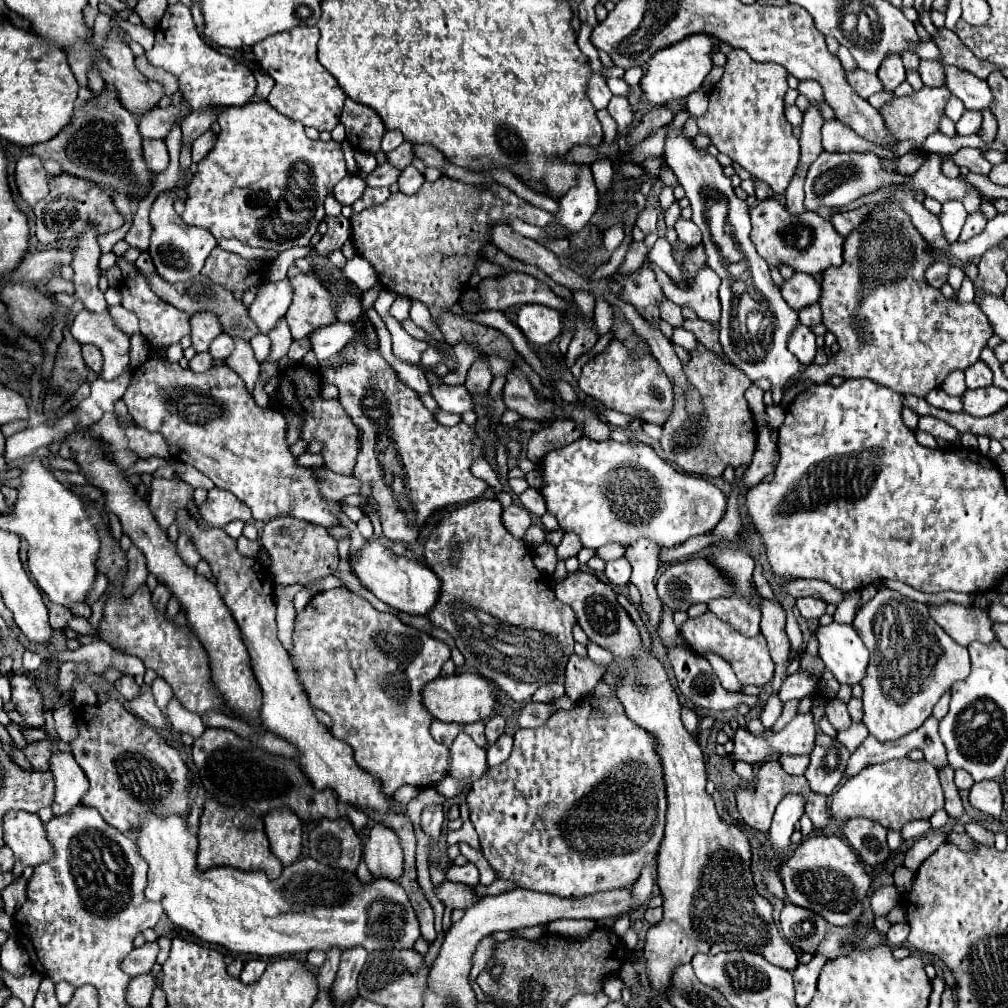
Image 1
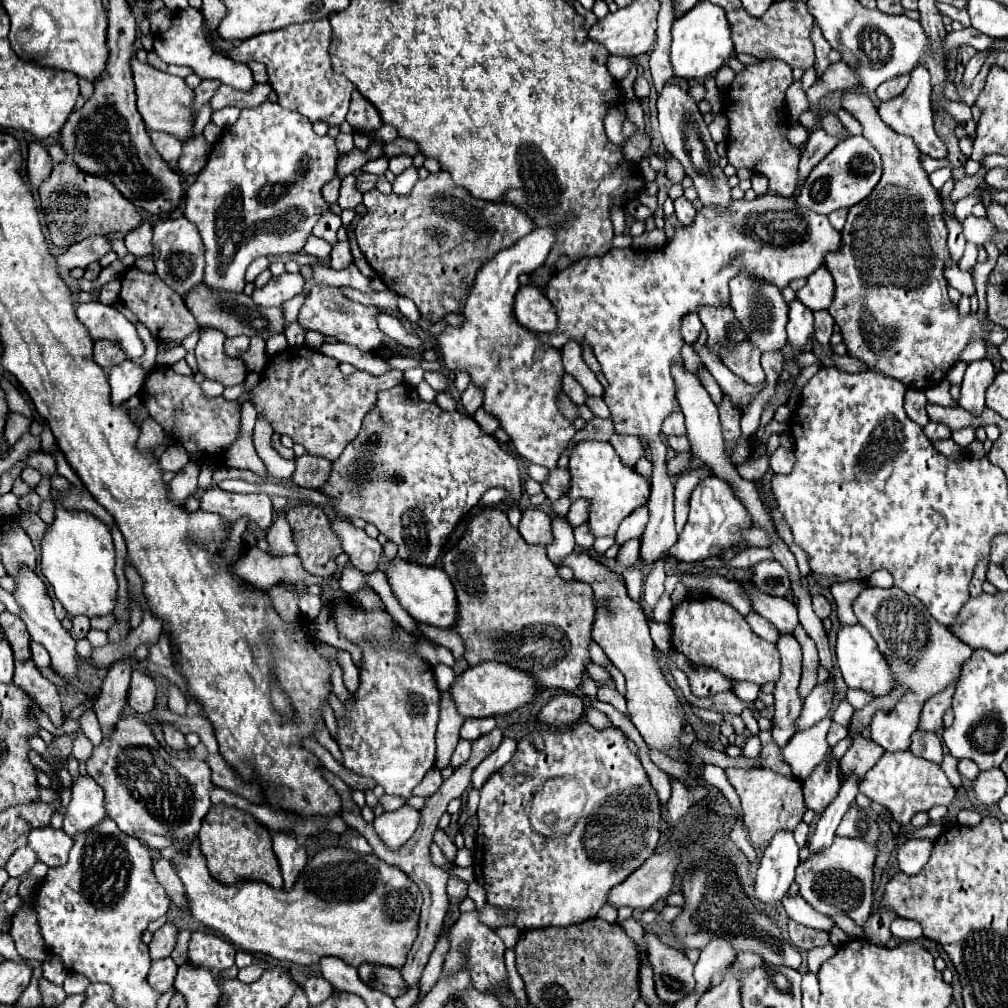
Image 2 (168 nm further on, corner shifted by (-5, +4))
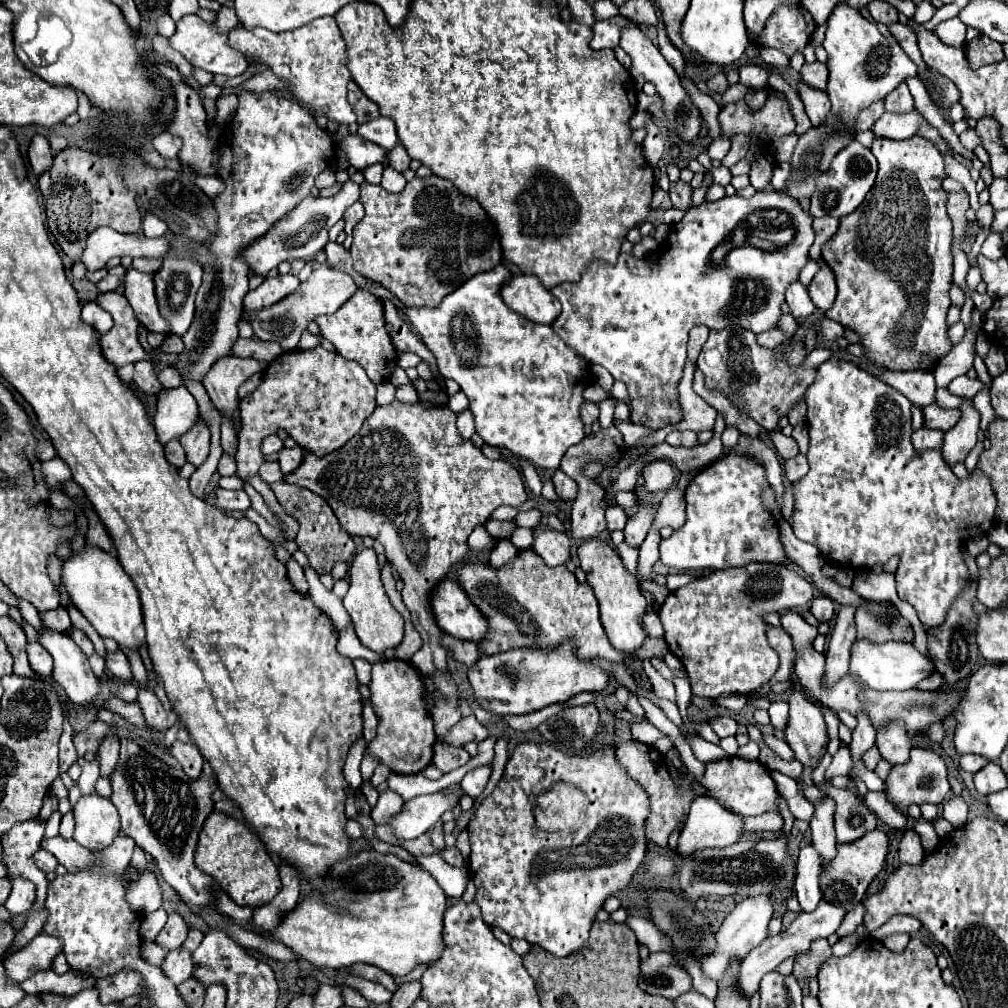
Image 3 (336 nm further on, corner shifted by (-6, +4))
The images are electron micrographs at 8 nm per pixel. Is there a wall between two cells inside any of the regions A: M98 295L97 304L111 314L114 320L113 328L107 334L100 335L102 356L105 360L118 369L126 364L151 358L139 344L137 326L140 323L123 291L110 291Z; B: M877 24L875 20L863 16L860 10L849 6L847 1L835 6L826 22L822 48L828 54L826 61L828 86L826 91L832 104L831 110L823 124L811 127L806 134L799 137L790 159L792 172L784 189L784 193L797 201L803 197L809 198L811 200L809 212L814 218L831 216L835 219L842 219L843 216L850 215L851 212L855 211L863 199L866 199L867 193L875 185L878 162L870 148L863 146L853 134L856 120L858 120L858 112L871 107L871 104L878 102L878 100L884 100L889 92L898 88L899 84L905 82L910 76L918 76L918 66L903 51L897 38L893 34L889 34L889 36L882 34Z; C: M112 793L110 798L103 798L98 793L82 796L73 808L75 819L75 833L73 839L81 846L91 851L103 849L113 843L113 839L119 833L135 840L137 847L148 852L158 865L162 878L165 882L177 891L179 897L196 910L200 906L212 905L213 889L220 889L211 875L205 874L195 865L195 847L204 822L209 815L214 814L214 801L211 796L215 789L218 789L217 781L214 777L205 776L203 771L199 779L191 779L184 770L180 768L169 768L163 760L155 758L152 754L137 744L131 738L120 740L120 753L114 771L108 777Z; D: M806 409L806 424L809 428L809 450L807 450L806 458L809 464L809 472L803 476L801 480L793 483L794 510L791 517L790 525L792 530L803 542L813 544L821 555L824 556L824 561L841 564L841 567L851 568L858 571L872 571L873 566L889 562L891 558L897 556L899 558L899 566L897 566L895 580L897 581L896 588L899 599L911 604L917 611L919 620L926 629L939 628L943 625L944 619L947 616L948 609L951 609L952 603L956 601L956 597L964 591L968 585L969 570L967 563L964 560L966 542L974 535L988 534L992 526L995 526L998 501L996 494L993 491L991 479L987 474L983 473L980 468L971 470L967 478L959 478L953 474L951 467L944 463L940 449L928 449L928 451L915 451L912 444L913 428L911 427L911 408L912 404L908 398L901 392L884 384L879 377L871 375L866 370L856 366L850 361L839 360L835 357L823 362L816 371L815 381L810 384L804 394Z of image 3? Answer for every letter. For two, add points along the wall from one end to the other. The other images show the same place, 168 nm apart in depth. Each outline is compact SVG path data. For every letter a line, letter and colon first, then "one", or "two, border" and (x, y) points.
A: one
B: two, border (855, 138), (843, 147), (831, 159), (827, 169), (814, 179), (814, 188), (810, 198)
C: two, border (108, 800), (117, 811), (120, 832)
D: one

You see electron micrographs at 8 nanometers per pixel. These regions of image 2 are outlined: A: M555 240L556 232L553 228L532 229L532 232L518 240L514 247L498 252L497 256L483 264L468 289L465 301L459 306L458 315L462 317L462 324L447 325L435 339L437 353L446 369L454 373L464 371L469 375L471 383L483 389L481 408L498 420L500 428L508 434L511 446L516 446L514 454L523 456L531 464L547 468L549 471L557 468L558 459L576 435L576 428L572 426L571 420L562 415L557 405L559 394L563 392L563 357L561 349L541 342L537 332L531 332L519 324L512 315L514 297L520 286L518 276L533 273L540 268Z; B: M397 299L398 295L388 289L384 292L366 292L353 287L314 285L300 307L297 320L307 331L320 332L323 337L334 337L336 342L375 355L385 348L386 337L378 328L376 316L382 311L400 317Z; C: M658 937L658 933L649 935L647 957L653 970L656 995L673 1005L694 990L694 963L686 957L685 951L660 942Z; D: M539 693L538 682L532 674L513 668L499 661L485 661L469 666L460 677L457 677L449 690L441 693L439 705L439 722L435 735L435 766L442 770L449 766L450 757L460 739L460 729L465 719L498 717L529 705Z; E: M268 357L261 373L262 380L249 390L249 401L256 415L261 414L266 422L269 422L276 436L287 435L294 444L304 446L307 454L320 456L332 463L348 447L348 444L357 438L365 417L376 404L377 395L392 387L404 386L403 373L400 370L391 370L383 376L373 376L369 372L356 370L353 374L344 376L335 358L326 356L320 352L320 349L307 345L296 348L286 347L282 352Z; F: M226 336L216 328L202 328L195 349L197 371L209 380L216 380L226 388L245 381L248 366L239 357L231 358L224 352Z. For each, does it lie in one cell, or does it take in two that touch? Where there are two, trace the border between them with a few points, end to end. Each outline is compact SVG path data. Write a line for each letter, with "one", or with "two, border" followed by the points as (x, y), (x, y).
A: one
B: two, border (339, 287), (339, 290), (349, 299), (366, 305), (373, 305), (378, 311)
C: one
D: two, border (449, 690), (457, 711), (465, 718)
E: one
F: one

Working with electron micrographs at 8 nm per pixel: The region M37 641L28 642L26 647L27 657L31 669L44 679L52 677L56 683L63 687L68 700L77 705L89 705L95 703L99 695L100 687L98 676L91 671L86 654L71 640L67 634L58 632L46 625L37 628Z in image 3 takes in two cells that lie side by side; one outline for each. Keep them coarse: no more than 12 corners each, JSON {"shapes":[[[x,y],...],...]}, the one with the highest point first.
{"shapes":[[[46,625],[37,641],[68,700],[95,703],[100,679],[67,634]],[[28,642],[31,669],[44,679],[52,675],[53,657],[39,644]]]}

